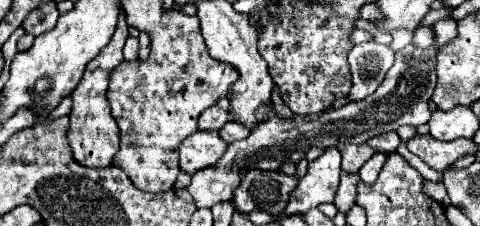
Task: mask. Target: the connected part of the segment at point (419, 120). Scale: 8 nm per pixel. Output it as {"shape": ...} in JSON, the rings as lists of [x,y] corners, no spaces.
{"shape":[[[452,17],[439,20],[433,24],[437,46],[433,48],[413,48],[411,44],[395,54],[395,64],[387,72],[381,86],[359,102],[349,102],[341,108],[327,108],[319,114],[307,114],[307,116],[293,116],[289,120],[269,120],[269,124],[261,124],[261,128],[253,128],[249,138],[233,142],[227,146],[227,152],[223,158],[203,170],[197,170],[191,178],[191,184],[185,188],[197,208],[211,208],[217,202],[231,200],[233,190],[239,186],[241,176],[249,168],[261,168],[261,170],[279,170],[285,162],[301,162],[305,158],[305,152],[313,146],[329,148],[337,144],[363,144],[373,136],[379,136],[383,132],[397,130],[403,124],[419,126],[427,124],[431,110],[429,100],[435,90],[435,54],[439,44],[449,42],[453,36],[457,36],[457,22]]]}

